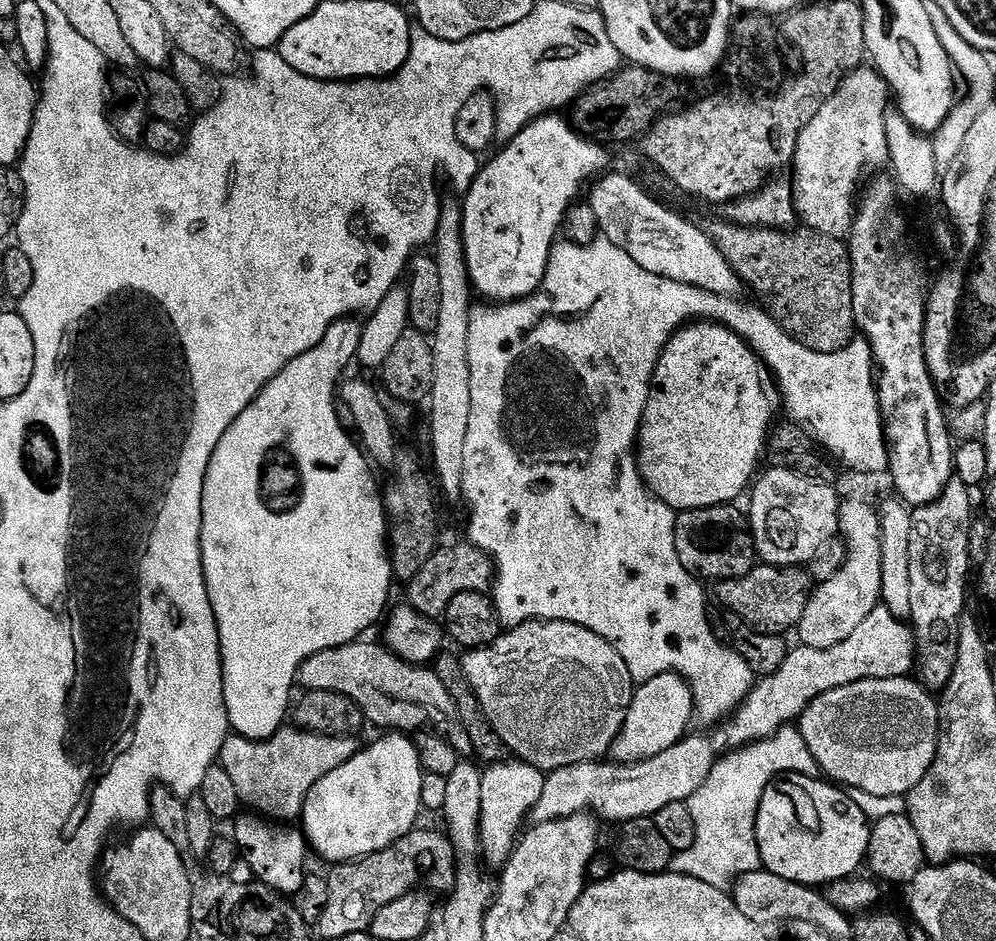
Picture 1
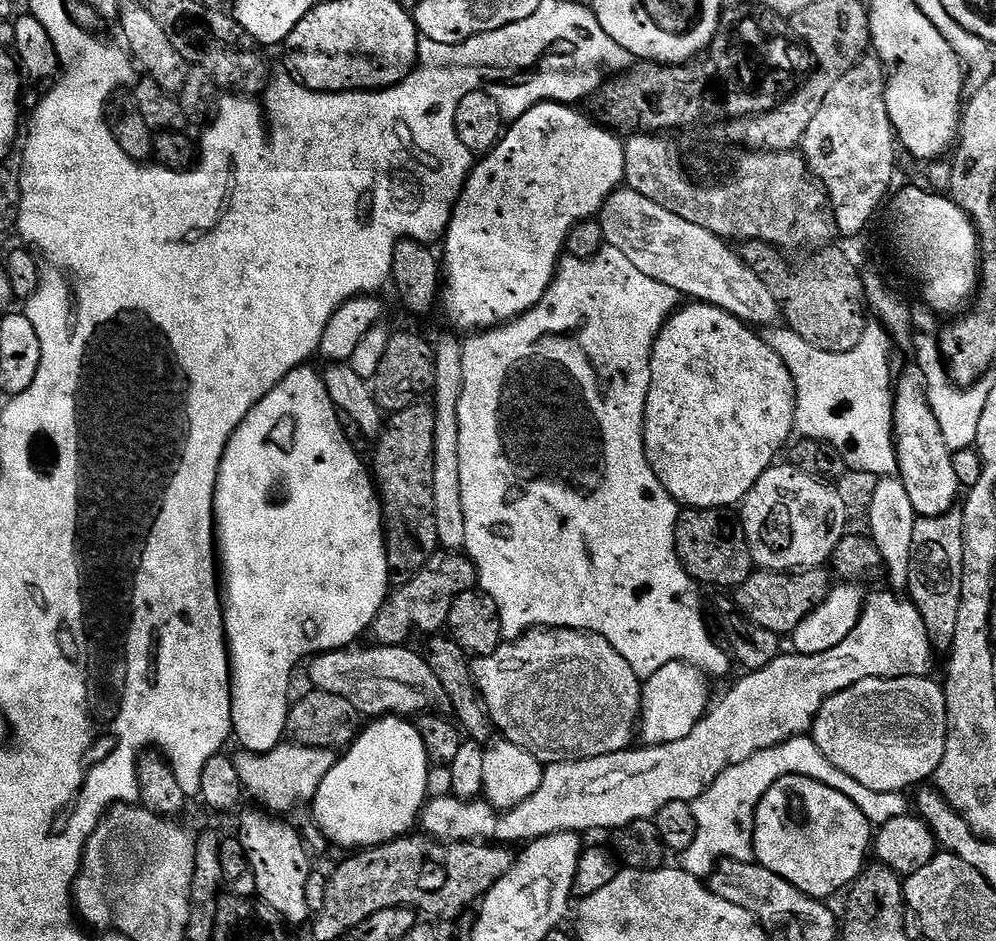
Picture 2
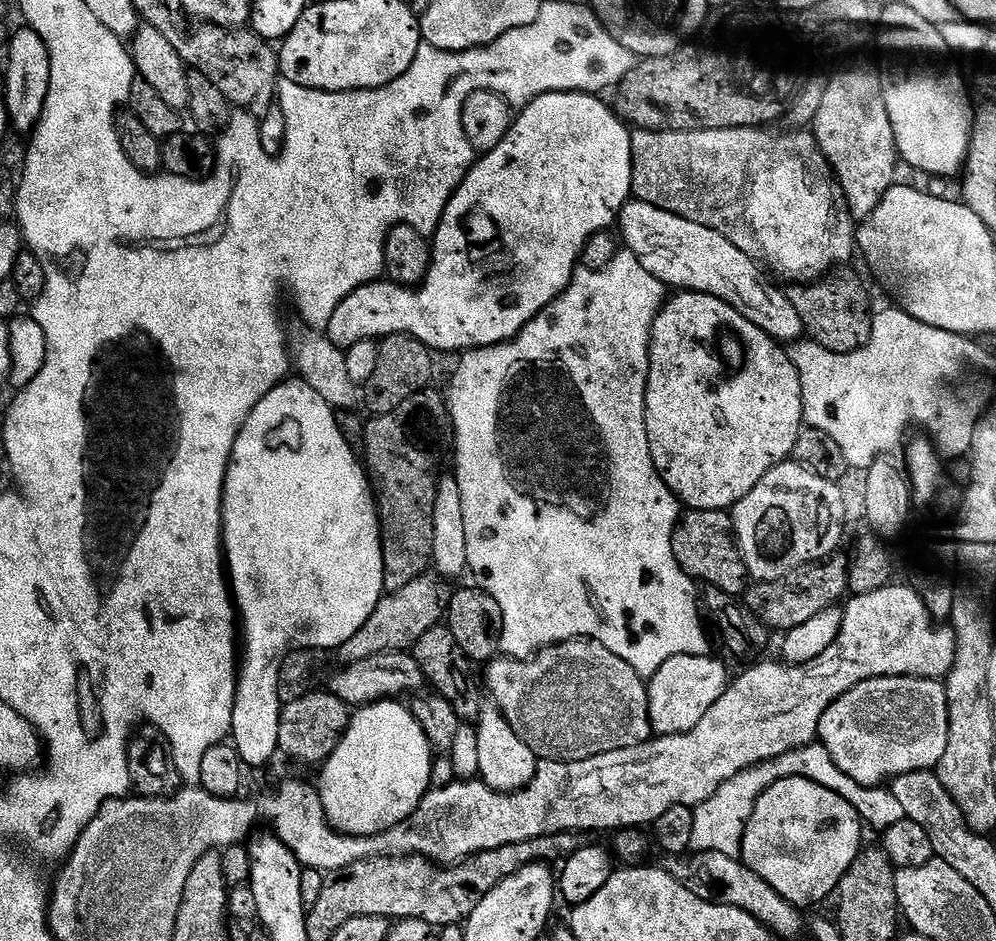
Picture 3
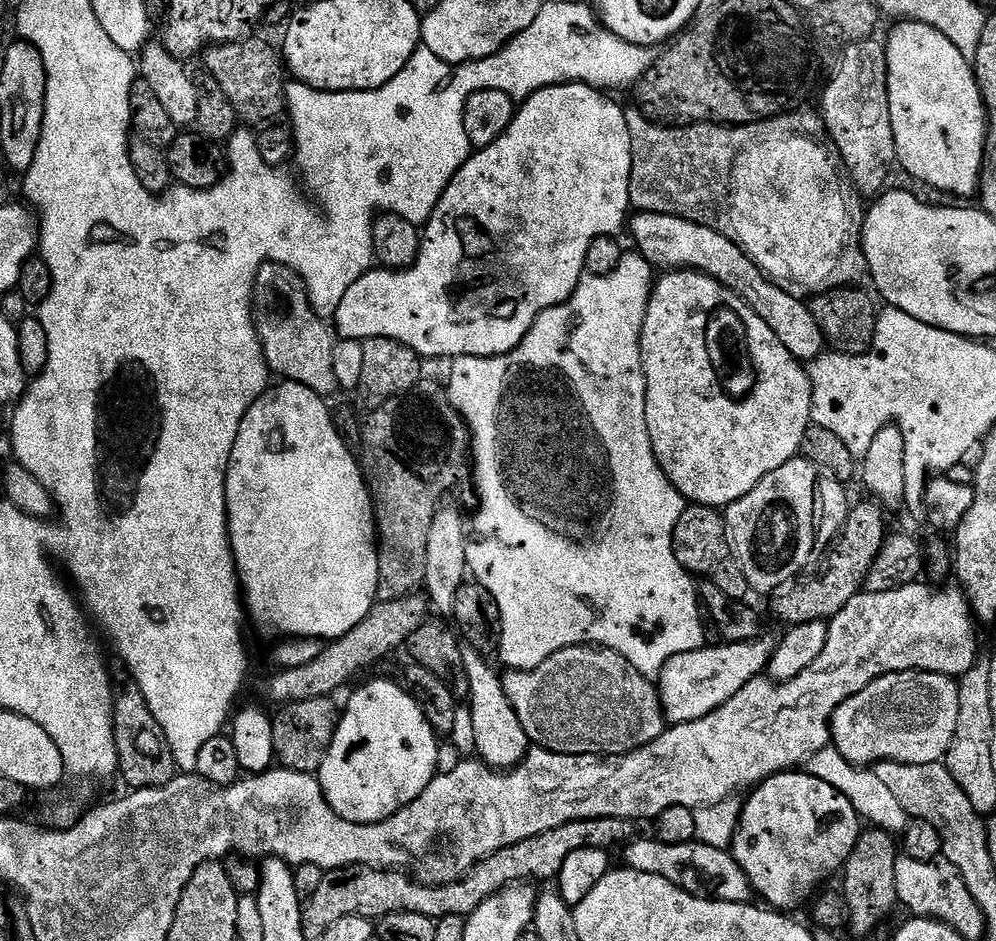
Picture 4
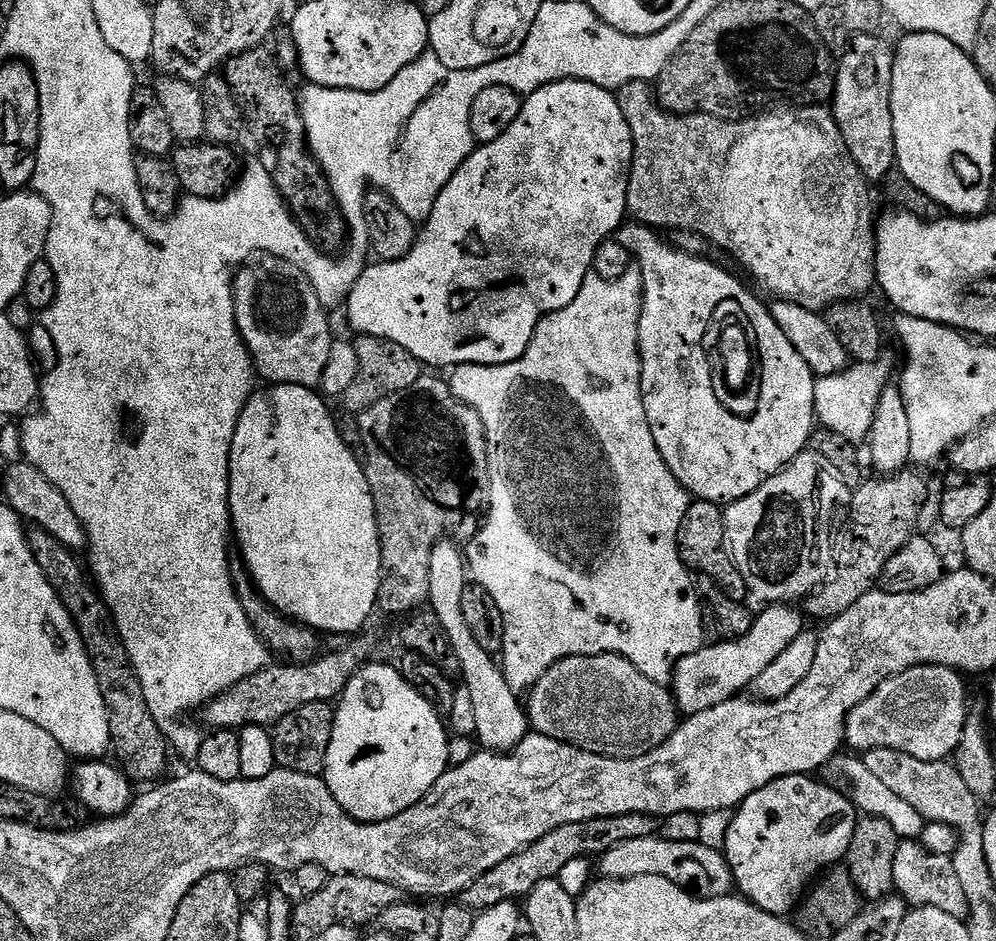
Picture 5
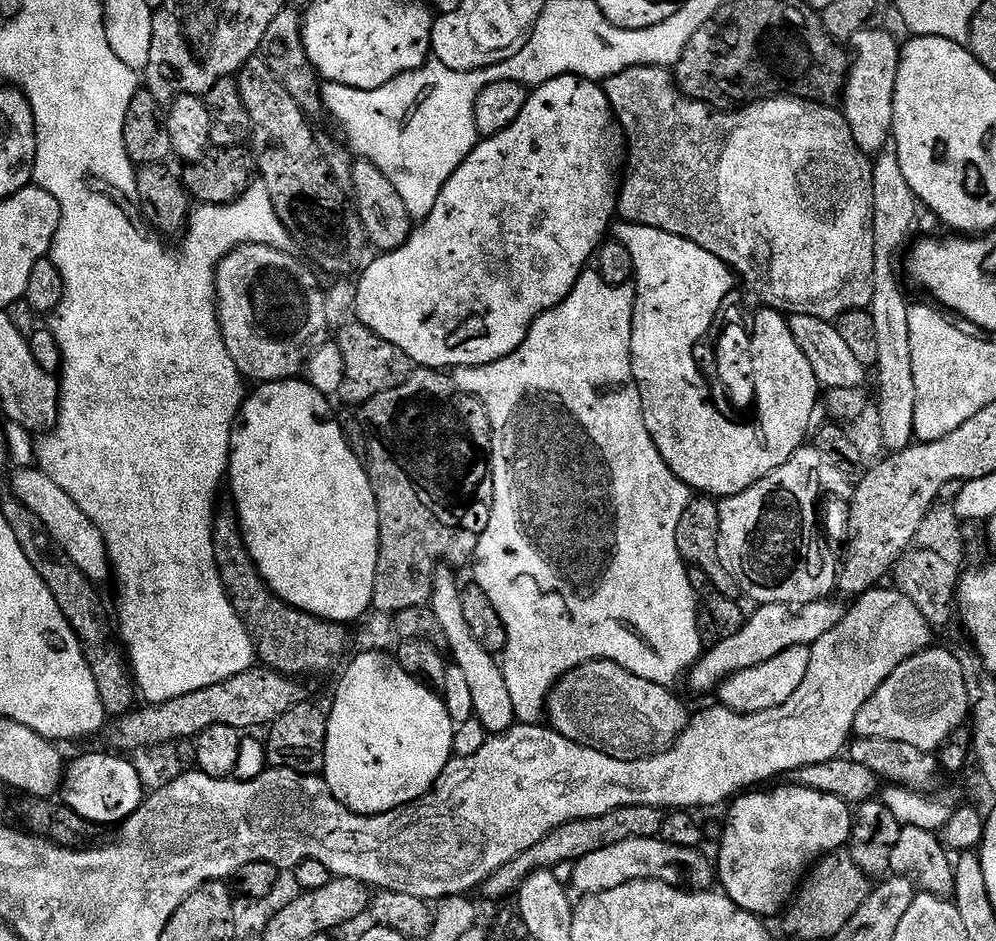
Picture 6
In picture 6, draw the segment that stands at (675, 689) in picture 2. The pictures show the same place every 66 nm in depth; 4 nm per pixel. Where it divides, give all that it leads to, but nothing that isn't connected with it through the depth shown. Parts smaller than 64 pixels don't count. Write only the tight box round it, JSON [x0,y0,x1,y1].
[686,598,846,693]

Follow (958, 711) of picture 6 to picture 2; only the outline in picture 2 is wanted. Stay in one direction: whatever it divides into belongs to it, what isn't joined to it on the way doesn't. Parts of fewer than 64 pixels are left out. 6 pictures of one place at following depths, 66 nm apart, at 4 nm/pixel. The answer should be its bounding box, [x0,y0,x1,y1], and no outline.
[810,676,948,793]

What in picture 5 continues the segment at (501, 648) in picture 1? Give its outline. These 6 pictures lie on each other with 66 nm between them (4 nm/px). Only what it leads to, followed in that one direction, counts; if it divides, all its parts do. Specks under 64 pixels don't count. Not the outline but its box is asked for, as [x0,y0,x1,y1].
[526,654,678,760]

